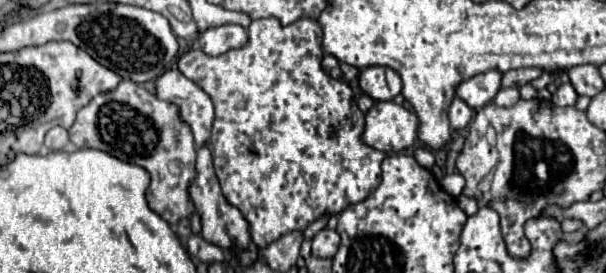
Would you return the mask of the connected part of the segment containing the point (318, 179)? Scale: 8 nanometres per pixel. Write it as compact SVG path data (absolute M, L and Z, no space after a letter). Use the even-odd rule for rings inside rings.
M275 18L253 20L247 46L229 50L223 56L207 56L191 48L179 58L179 70L195 82L215 106L211 130L213 164L227 202L241 210L249 222L251 240L265 248L273 240L293 230L305 230L307 224L323 214L337 214L349 204L365 200L381 182L381 162L385 152L363 144L363 112L357 108L353 90L343 80L333 80L323 68L321 26L317 20L301 18L295 24L281 26Z

